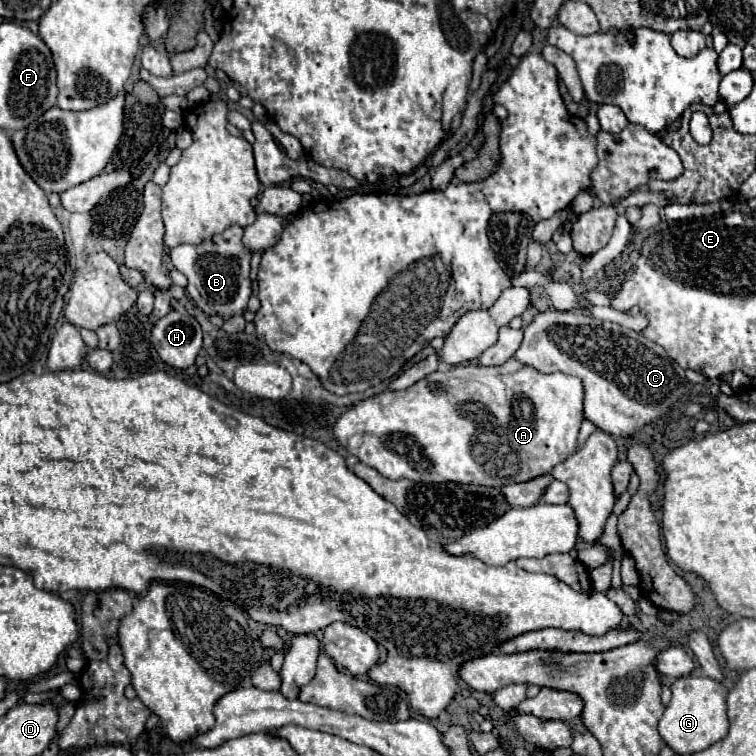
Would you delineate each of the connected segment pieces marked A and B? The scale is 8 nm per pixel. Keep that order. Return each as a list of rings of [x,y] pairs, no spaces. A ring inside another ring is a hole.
[[[509,359],[503,365],[497,367],[483,367],[483,365],[475,365],[475,363],[467,363],[467,365],[457,365],[457,367],[443,367],[435,373],[431,373],[429,377],[417,381],[415,385],[411,385],[409,389],[403,391],[383,391],[379,395],[373,395],[361,403],[357,403],[353,409],[349,409],[347,413],[343,413],[335,427],[333,433],[339,439],[339,443],[351,453],[355,455],[361,463],[377,469],[383,477],[387,479],[411,479],[411,481],[419,481],[419,483],[473,483],[473,485],[485,485],[485,487],[505,487],[511,483],[525,483],[531,481],[535,477],[541,475],[551,475],[553,467],[559,465],[561,461],[565,461],[577,445],[577,433],[579,427],[583,423],[583,385],[581,379],[573,377],[573,375],[565,375],[565,373],[539,373],[531,367],[521,365],[515,359]]]
[[[233,225],[199,245],[183,243],[173,247],[169,253],[173,265],[189,281],[185,287],[189,297],[207,315],[219,313],[223,319],[229,319],[233,315],[241,315],[243,311],[247,311],[247,301],[251,297],[251,279],[249,279],[251,251],[245,249],[241,237],[243,227]]]

